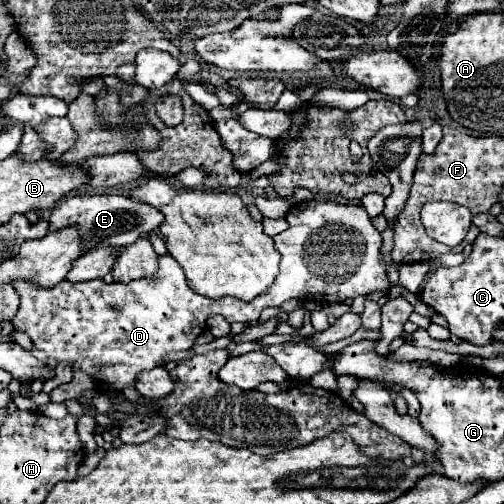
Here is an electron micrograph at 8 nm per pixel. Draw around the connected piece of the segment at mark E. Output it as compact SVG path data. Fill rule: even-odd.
M75 195L61 201L51 211L49 231L63 229L65 225L77 223L81 225L81 237L89 241L89 249L95 249L101 245L131 245L139 239L139 235L147 235L153 229L159 229L163 221L165 217L161 211L125 195L83 195L83 197Z

